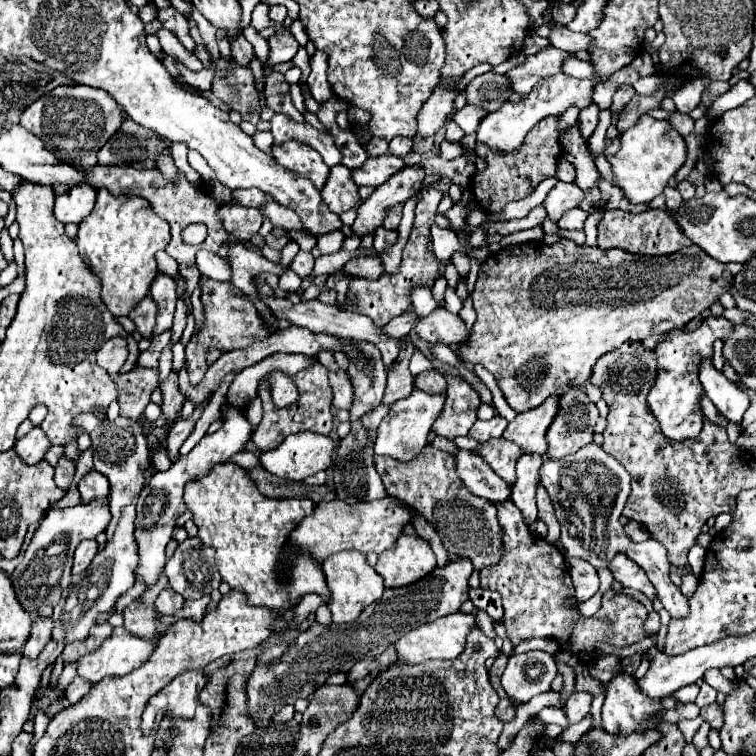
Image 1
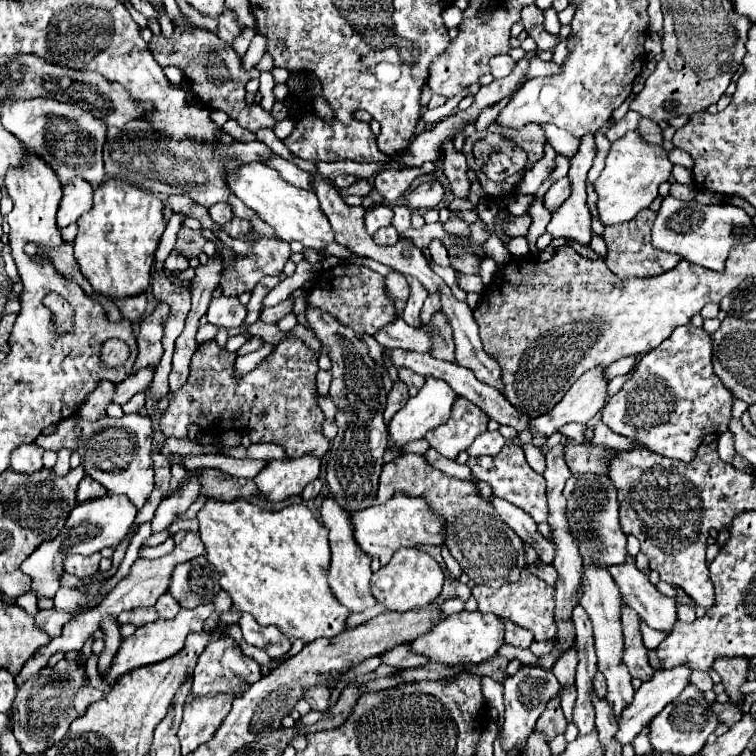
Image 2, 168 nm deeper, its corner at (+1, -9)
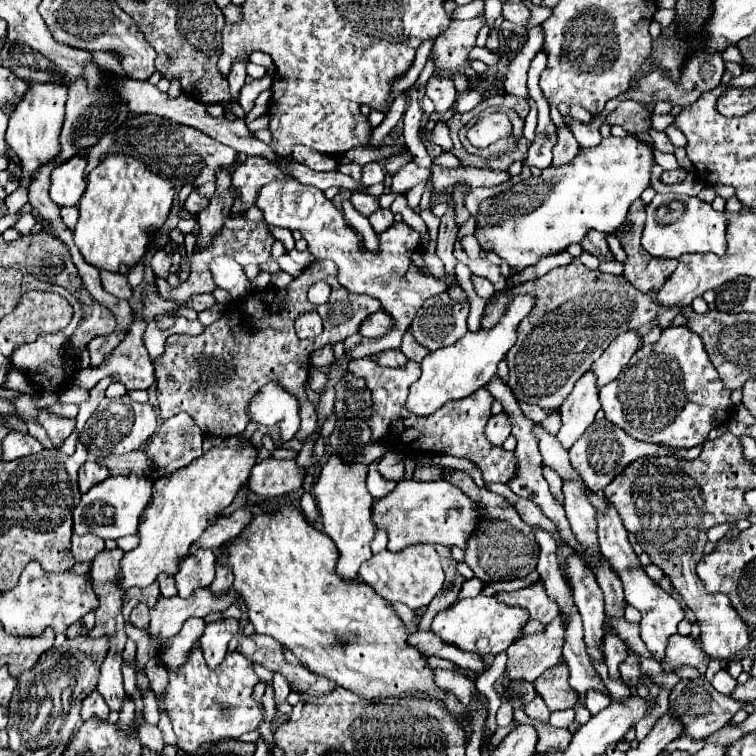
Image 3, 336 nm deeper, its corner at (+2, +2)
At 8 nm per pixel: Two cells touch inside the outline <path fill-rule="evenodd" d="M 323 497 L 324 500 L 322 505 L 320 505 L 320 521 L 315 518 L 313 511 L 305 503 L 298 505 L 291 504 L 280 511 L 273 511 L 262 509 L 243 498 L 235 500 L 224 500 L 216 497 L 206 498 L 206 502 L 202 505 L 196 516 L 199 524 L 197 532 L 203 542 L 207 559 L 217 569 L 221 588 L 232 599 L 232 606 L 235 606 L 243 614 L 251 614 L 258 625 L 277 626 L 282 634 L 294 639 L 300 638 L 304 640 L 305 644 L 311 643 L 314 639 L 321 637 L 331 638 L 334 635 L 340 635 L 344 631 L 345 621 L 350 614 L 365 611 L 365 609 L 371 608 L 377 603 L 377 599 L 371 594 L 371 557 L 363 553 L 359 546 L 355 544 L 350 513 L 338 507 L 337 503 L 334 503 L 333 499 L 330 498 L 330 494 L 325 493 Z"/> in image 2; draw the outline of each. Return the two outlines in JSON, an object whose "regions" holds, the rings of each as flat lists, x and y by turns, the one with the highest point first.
{"regions":[[[330,494,323,495,324,500,320,505,320,521,329,531,330,566,328,569,328,584,331,592,337,598,337,602,349,610,349,614,365,611,377,603,377,599,371,594,371,557,363,553,353,538,353,526,350,522,350,513,338,507,333,502]],[[209,497,196,516,199,524,197,532,207,559,217,569,221,588,232,599,232,606,243,614,251,614,258,625,277,626,282,634,300,638,305,644,321,637,340,635,350,615,349,610,337,602,329,587,329,531,313,514,305,503,273,511,262,509,243,498,224,500]]]}

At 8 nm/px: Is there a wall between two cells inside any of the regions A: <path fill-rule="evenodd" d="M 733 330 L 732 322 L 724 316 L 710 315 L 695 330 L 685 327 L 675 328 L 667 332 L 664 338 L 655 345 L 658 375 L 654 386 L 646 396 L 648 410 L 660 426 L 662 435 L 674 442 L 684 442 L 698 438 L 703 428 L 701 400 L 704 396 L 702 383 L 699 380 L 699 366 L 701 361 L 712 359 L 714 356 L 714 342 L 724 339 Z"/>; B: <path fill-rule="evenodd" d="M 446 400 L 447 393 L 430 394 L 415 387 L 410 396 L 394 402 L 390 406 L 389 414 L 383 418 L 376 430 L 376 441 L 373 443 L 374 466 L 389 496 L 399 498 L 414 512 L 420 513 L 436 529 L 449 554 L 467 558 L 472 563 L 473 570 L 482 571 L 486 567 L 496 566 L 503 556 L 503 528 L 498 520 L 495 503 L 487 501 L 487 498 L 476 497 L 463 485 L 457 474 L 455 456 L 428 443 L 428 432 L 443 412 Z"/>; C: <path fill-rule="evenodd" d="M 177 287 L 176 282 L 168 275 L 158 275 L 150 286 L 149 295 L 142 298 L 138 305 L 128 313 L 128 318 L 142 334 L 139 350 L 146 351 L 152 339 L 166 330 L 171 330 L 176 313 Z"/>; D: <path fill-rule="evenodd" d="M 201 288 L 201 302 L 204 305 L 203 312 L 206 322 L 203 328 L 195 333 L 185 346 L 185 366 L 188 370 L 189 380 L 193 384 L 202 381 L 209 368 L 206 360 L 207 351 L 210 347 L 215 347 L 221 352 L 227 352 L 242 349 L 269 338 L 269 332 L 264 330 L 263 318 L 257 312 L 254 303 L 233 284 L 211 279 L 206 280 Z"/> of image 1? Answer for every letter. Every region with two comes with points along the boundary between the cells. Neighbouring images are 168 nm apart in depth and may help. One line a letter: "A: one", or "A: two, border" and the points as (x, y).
A: one
B: two, border (427, 442), (417, 455), (408, 461), (395, 460), (390, 455), (375, 454)
C: two, border (149, 294), (155, 303), (157, 311), (152, 332), (148, 337), (142, 337)
D: one

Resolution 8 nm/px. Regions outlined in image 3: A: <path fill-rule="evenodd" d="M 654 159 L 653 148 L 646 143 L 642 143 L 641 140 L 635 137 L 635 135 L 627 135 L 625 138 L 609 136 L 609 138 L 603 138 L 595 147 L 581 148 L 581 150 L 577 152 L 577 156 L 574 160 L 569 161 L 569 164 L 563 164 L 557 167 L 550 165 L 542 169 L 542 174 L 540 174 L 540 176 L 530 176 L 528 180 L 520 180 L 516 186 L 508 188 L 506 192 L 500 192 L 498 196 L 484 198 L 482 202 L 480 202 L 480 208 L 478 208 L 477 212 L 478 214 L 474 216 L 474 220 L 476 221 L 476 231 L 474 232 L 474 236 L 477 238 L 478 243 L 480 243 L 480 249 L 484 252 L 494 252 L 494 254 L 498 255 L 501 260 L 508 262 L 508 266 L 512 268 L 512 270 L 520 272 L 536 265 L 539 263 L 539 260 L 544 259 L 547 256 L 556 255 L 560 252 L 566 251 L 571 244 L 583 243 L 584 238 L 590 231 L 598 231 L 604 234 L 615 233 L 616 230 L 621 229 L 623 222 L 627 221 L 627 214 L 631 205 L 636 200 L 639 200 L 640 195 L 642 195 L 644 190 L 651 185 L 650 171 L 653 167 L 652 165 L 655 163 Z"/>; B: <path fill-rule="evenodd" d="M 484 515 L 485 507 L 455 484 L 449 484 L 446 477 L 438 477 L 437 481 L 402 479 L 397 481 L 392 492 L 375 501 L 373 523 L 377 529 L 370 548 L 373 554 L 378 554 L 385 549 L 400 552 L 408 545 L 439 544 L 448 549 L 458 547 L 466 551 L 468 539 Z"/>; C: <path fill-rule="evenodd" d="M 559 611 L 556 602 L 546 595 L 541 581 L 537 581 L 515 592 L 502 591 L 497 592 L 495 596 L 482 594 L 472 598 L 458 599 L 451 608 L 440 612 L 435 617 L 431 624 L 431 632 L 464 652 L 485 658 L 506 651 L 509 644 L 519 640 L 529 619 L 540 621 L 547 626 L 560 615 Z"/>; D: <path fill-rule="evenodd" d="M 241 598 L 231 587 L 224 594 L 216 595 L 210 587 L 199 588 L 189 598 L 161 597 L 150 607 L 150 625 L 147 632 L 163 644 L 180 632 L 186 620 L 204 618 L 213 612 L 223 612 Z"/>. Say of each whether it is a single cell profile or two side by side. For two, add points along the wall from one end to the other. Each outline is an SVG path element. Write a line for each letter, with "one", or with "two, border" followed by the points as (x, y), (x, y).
A: one
B: two, border (376, 526), (379, 525), (385, 531), (387, 548)
C: two, border (494, 597), (510, 605), (522, 606), (528, 613), (529, 618)
D: one

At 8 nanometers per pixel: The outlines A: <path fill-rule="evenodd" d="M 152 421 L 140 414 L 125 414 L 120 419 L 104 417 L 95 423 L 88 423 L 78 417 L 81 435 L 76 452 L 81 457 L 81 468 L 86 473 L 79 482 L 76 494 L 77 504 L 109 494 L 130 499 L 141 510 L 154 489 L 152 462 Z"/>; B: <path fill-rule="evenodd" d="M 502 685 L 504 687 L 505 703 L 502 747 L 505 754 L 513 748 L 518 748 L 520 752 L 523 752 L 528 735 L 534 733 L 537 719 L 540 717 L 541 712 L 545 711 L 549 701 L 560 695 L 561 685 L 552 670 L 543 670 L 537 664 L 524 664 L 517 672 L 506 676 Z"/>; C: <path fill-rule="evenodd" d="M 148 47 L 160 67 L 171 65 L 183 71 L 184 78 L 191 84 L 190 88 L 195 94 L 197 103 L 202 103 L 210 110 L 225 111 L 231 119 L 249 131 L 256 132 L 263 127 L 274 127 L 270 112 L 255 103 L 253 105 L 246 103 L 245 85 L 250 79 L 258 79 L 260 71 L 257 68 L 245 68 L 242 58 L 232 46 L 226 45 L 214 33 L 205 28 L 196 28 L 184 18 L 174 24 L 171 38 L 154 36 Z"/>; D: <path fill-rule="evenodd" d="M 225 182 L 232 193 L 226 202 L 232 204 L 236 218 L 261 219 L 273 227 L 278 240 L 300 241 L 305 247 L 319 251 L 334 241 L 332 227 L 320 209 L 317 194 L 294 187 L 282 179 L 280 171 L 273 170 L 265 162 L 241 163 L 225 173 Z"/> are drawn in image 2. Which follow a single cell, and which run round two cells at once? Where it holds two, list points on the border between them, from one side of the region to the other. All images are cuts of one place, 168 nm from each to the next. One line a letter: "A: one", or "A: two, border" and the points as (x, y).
A: two, border (85, 474), (97, 481), (108, 491)
B: one
C: one
D: two, border (232, 194), (252, 208), (260, 218)

